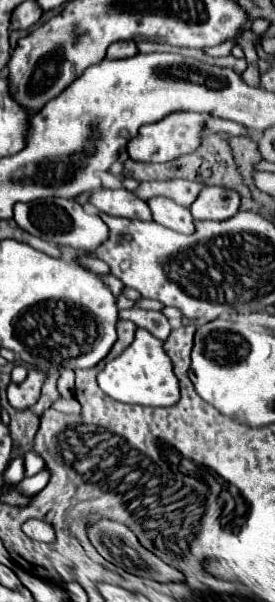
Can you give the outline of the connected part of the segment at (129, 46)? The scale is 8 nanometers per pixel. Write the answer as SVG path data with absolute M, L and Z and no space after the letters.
M117 41L107 49L107 57L111 59L123 59L123 57L133 57L137 55L137 45L135 41Z

